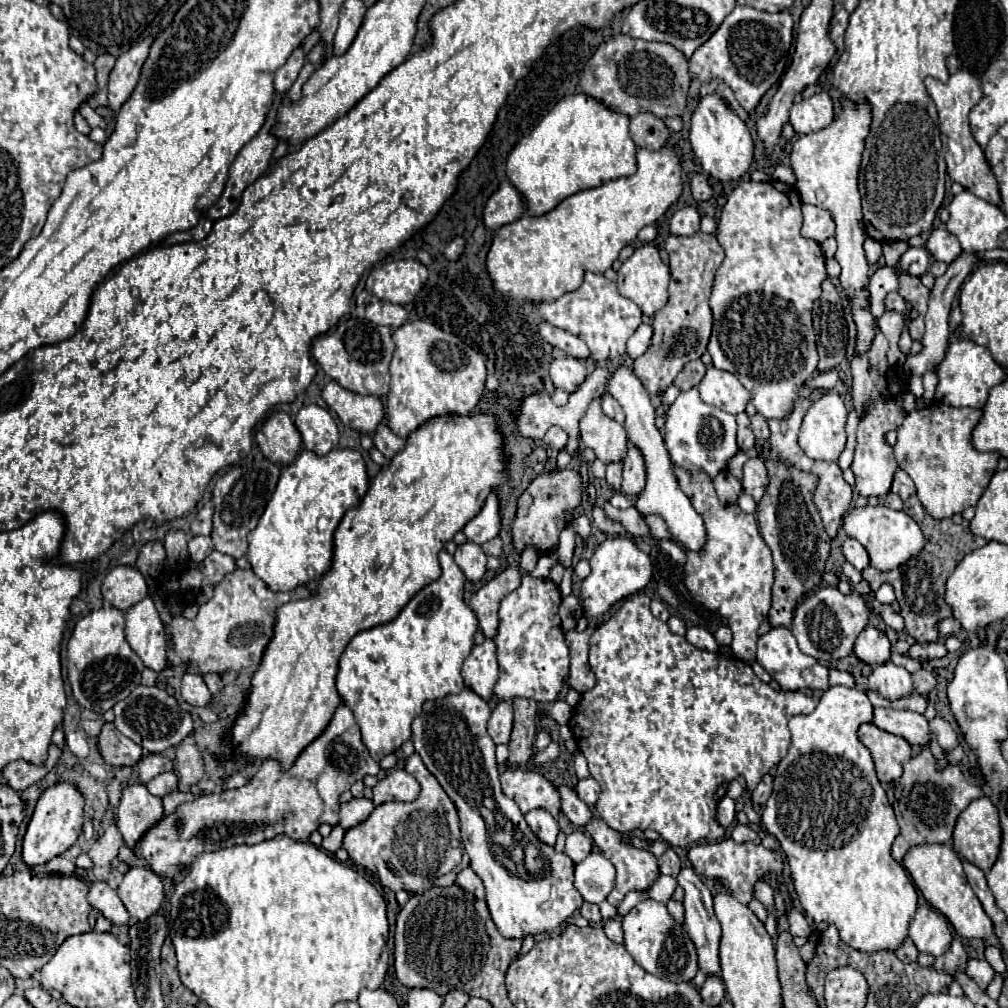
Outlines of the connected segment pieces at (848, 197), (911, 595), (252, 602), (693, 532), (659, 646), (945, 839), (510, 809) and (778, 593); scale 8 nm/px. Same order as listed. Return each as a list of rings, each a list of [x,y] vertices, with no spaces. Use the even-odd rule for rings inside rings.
[[[841,98],[841,108],[839,114],[835,114],[833,122],[813,134],[799,136],[799,140],[793,144],[791,150],[791,166],[797,176],[795,188],[801,196],[803,202],[827,208],[833,212],[835,224],[837,224],[837,252],[835,260],[841,264],[841,286],[845,294],[851,298],[851,308],[853,308],[853,320],[857,324],[857,352],[865,352],[869,348],[869,340],[875,336],[875,318],[867,312],[867,284],[869,284],[869,264],[865,260],[863,252],[863,240],[865,230],[863,230],[863,214],[861,214],[861,194],[857,188],[859,180],[859,168],[861,168],[861,158],[863,158],[863,148],[865,148],[865,138],[869,134],[871,126],[871,104],[869,102],[853,102],[849,98]]]
[[[911,496],[905,502],[903,508],[923,530],[925,534],[925,546],[919,552],[919,556],[911,558],[909,562],[905,562],[903,566],[889,570],[889,572],[879,572],[873,566],[863,570],[863,578],[871,584],[871,590],[879,590],[881,584],[891,584],[895,588],[895,596],[901,608],[901,616],[905,620],[905,630],[909,636],[913,636],[919,644],[929,644],[937,640],[937,622],[951,616],[949,606],[945,604],[945,580],[949,578],[949,572],[953,568],[949,568],[949,558],[953,560],[961,560],[965,554],[969,554],[971,550],[979,548],[985,544],[983,538],[977,538],[973,534],[963,534],[963,516],[955,514],[951,518],[945,520],[935,520],[927,514],[927,510],[921,506],[917,496]],[[953,540],[953,542],[951,542]]]
[[[233,570],[217,586],[209,602],[199,606],[199,612],[193,620],[187,620],[183,614],[173,616],[171,624],[165,624],[165,634],[169,638],[167,646],[167,664],[185,666],[185,672],[205,676],[225,672],[239,674],[243,668],[255,668],[263,656],[263,650],[273,634],[275,610],[291,600],[307,598],[309,590],[297,586],[291,592],[271,592],[257,580],[253,570]]]
[[[625,364],[617,366],[609,378],[607,390],[611,392],[611,396],[623,406],[625,410],[625,430],[627,430],[627,438],[643,452],[645,456],[645,464],[647,464],[647,486],[645,490],[633,498],[633,506],[641,512],[641,514],[661,514],[669,526],[671,536],[681,542],[683,546],[687,546],[689,550],[699,550],[705,544],[705,526],[703,526],[703,518],[693,510],[689,498],[679,490],[677,480],[673,476],[673,462],[667,454],[667,448],[663,444],[663,438],[659,434],[659,430],[655,428],[655,410],[651,406],[649,394],[645,392],[643,384],[639,382],[639,378],[635,376],[635,372],[631,368],[627,368]]]
[[[641,592],[633,594],[623,602],[621,610],[607,624],[599,626],[593,632],[593,636],[589,640],[589,666],[597,676],[597,684],[595,684],[593,690],[589,690],[581,696],[581,702],[575,708],[569,726],[575,732],[579,750],[585,754],[585,758],[589,762],[591,776],[601,786],[601,794],[599,794],[599,800],[597,800],[595,808],[597,808],[599,816],[605,820],[605,824],[611,830],[615,830],[619,834],[627,834],[627,832],[633,832],[633,830],[641,830],[641,832],[643,830],[655,830],[657,834],[663,836],[663,840],[667,840],[675,848],[677,846],[679,848],[691,846],[697,840],[717,842],[717,840],[723,838],[725,828],[721,828],[719,822],[715,820],[715,808],[717,808],[719,798],[725,796],[729,782],[735,780],[737,776],[745,776],[749,792],[753,792],[753,788],[759,784],[759,780],[771,768],[777,766],[777,762],[785,756],[785,752],[791,744],[791,734],[789,734],[789,728],[787,728],[789,718],[797,716],[797,714],[811,714],[815,710],[817,702],[819,702],[819,694],[813,694],[813,696],[807,696],[803,692],[785,692],[785,694],[781,694],[781,692],[773,690],[769,684],[765,684],[763,680],[759,680],[747,662],[743,662],[739,658],[725,656],[725,654],[711,654],[711,652],[693,648],[693,644],[689,644],[685,640],[685,636],[673,634],[669,630],[667,622],[657,620],[651,614],[649,604],[651,604],[651,598],[647,594],[641,594]]]
[[[923,746],[905,766],[905,772],[895,788],[899,792],[897,800],[893,802],[893,810],[899,822],[899,836],[893,842],[893,858],[897,862],[919,844],[949,844],[955,828],[957,816],[969,806],[971,800],[983,796],[983,790],[971,784],[959,766],[947,764],[945,768],[937,766],[935,756],[927,746]]]
[[[463,688],[455,696],[429,700],[423,704],[421,714],[411,724],[415,752],[423,758],[423,764],[439,780],[439,784],[451,796],[451,800],[457,804],[459,818],[461,818],[463,848],[471,858],[473,872],[485,884],[487,906],[499,934],[509,940],[553,934],[583,904],[581,894],[573,886],[575,864],[567,854],[555,852],[553,846],[543,844],[527,826],[519,806],[501,792],[497,762],[495,762],[495,742],[487,734],[489,716],[491,716],[489,704],[471,688]]]
[[[761,414],[751,418],[751,430],[755,434],[755,448],[759,458],[767,466],[769,486],[757,504],[757,520],[761,536],[773,552],[775,562],[775,584],[773,584],[773,606],[769,610],[771,626],[789,626],[793,618],[793,608],[805,598],[813,588],[821,584],[821,576],[825,570],[825,560],[829,556],[831,538],[827,536],[819,510],[813,502],[813,492],[819,484],[819,478],[811,472],[803,472],[799,468],[789,466],[787,462],[771,456],[769,446],[769,426]]]

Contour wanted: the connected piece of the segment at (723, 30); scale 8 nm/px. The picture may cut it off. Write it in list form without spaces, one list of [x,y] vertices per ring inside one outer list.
[[[735,6],[723,20],[719,30],[701,46],[689,60],[689,74],[699,82],[723,78],[733,90],[743,110],[751,112],[761,96],[783,76],[789,62],[789,48],[793,40],[793,18],[787,10],[769,14],[751,6]]]

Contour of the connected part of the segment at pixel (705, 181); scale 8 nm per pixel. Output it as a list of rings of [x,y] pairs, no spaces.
[[[695,174],[693,176],[693,180],[691,180],[691,192],[693,192],[693,198],[697,202],[705,202],[705,200],[713,198],[713,188],[711,188],[709,178],[705,174]]]

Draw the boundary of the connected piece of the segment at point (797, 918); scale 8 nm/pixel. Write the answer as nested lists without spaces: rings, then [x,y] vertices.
[[[789,908],[787,910],[787,918],[789,918],[789,930],[793,936],[807,936],[807,932],[811,934],[811,926],[807,930],[807,920],[803,914],[799,914],[797,910]]]

